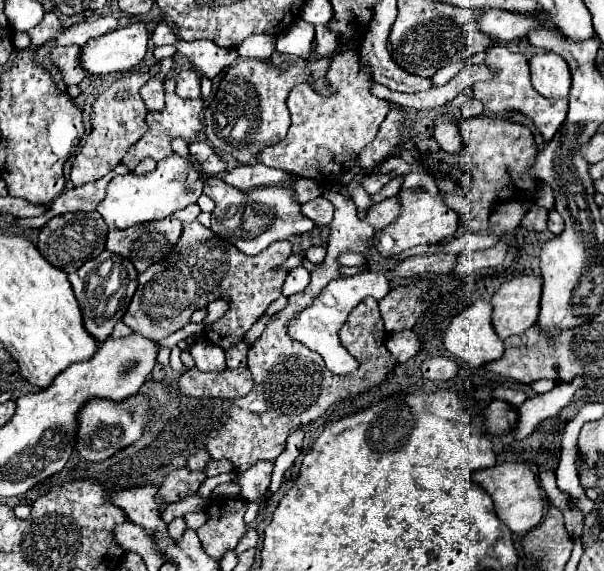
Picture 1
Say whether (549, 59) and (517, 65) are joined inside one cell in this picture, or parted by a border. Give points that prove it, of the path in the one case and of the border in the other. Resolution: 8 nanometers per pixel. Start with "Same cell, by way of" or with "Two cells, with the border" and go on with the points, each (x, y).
Two cells, with the border (528, 61), (531, 83), (537, 93), (552, 100), (568, 98)

